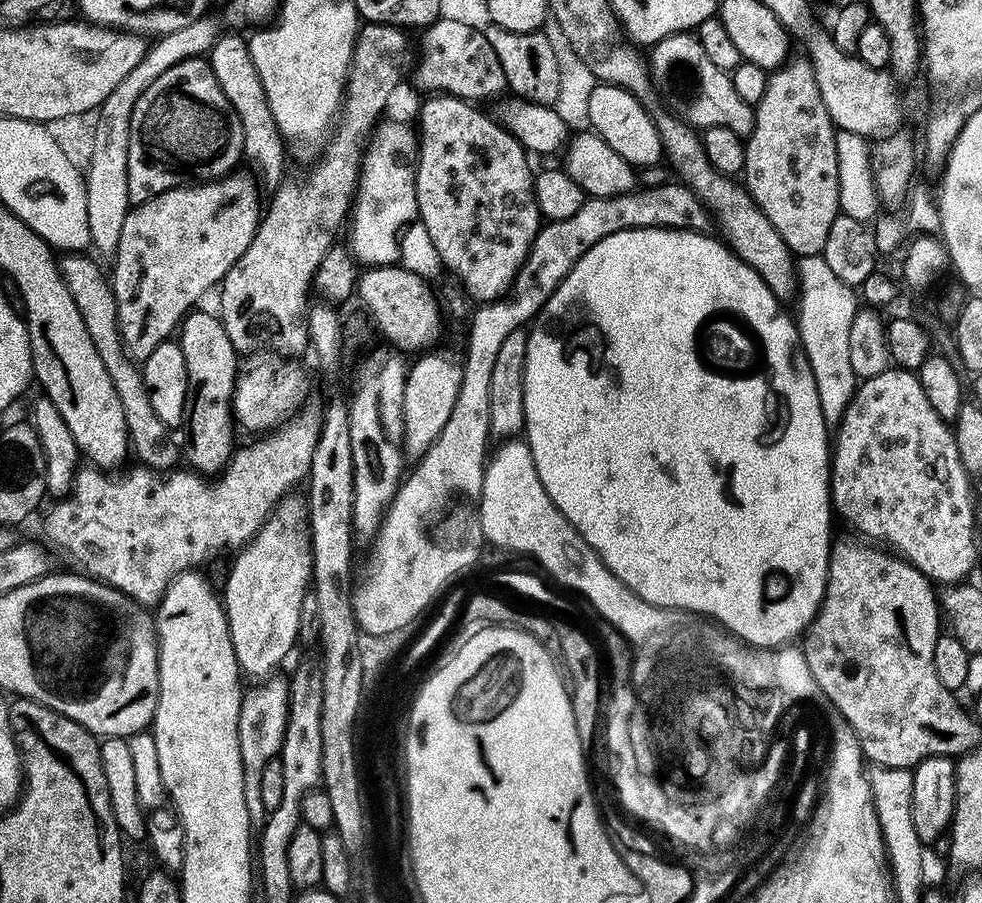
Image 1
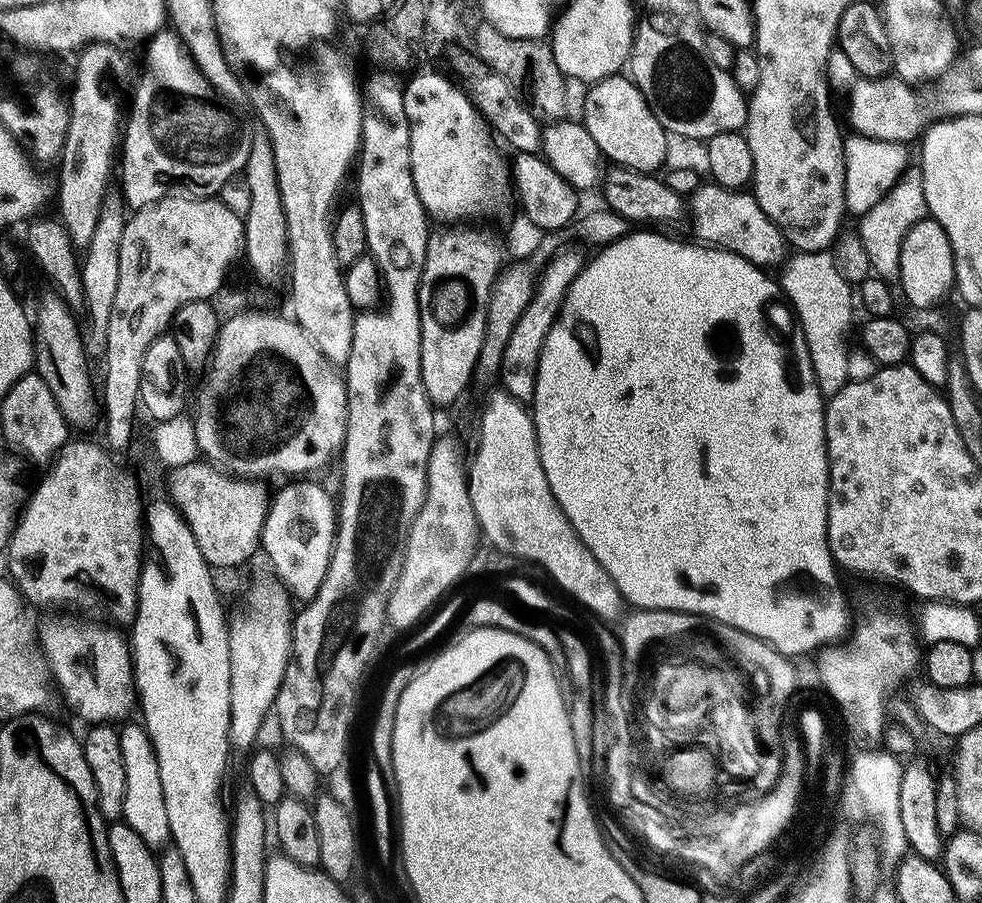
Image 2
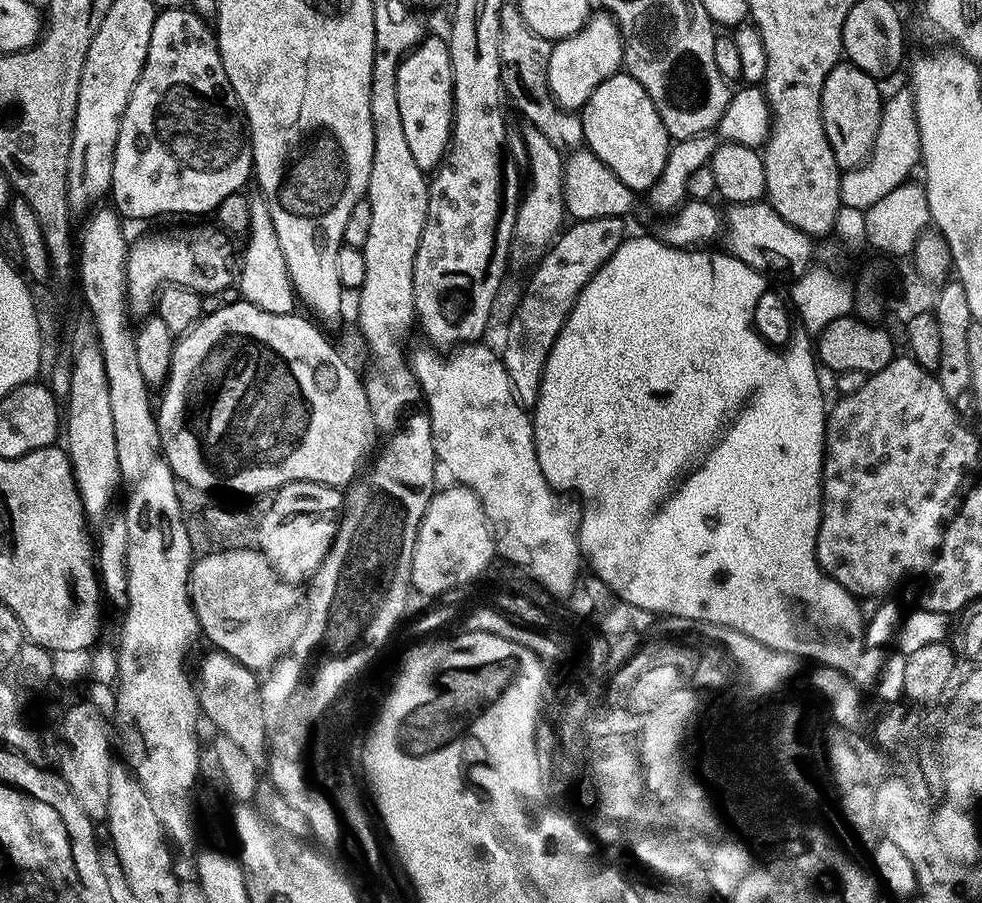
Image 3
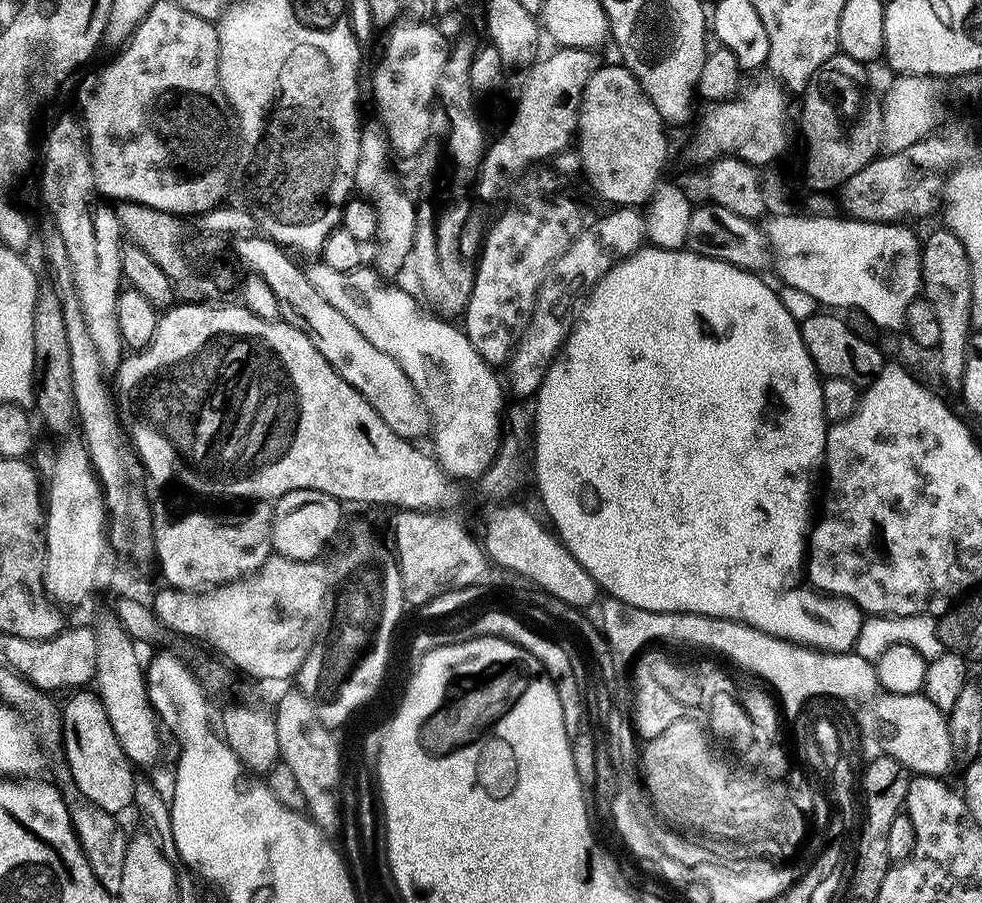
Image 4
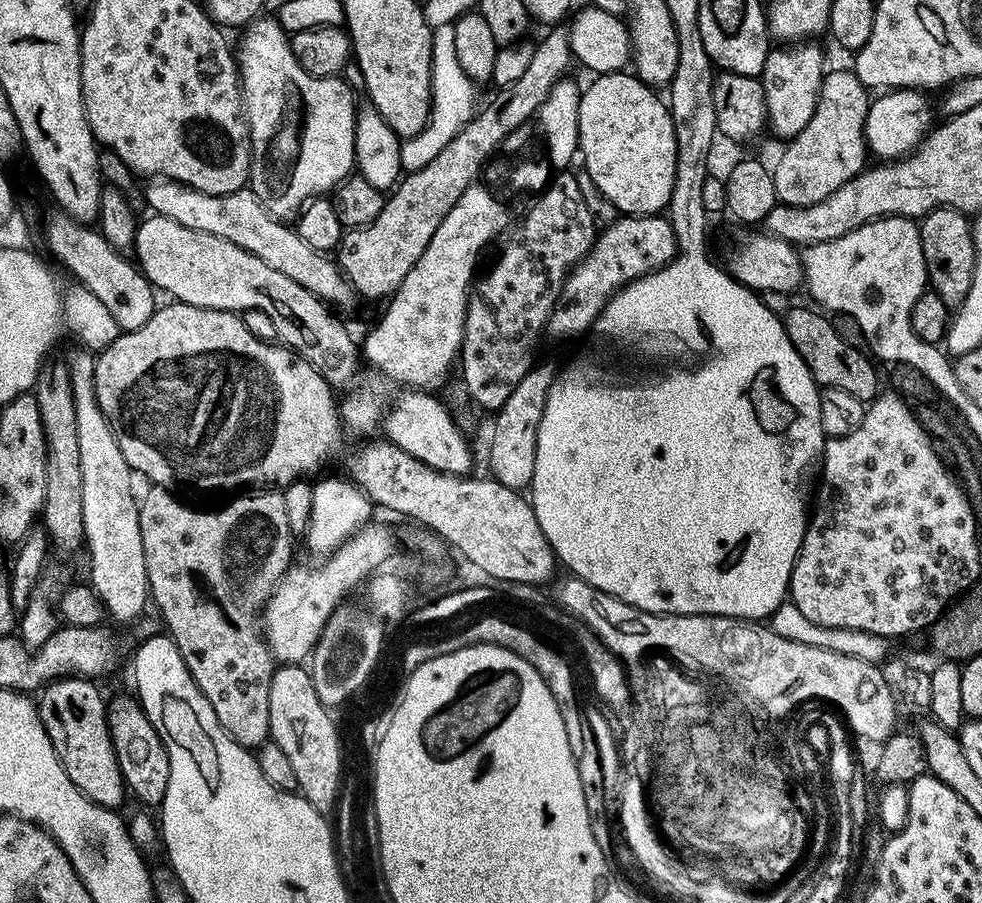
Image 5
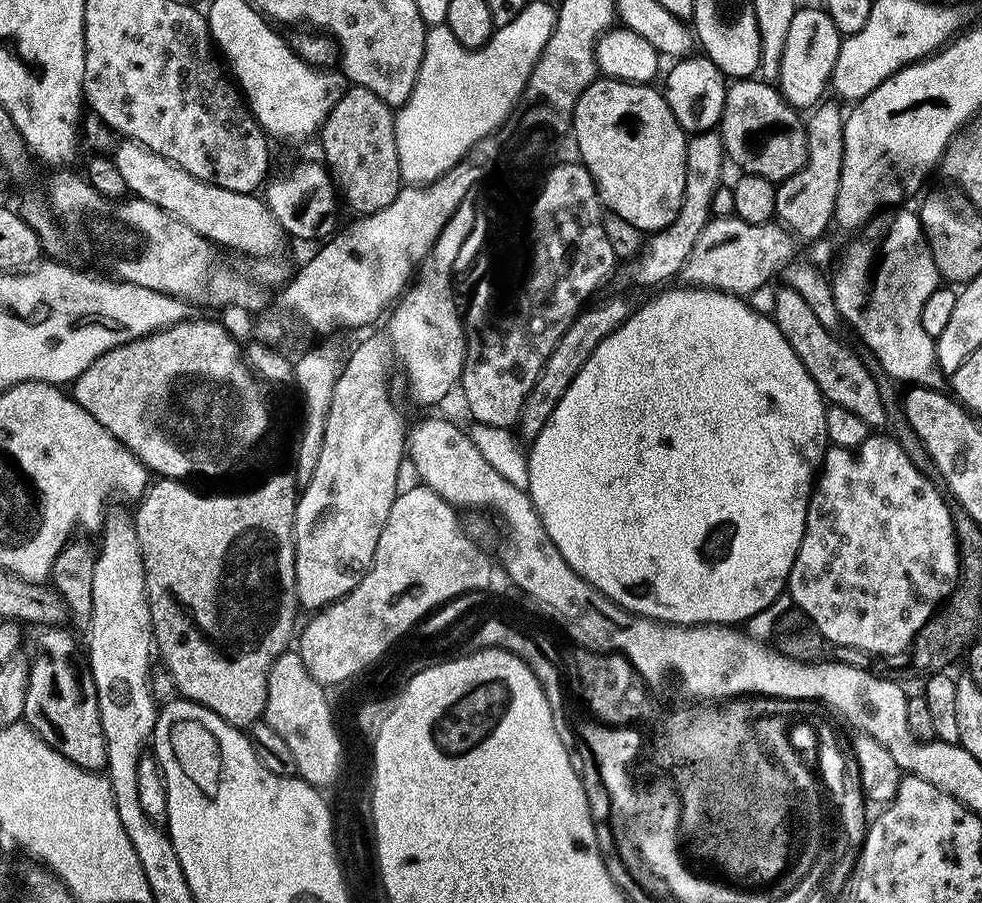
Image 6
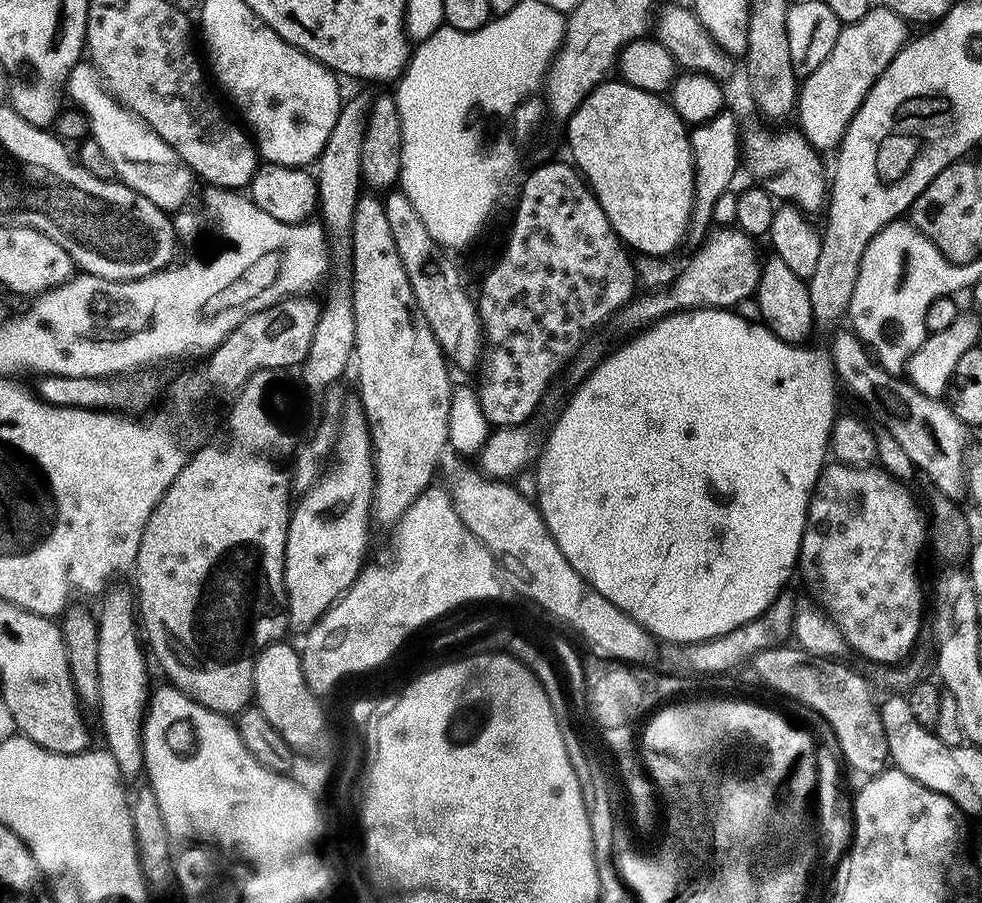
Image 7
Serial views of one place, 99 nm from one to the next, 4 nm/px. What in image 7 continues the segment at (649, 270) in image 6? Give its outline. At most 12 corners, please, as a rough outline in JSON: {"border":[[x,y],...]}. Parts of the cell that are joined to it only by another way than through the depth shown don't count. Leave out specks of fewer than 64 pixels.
{"border":[[723,110],[688,141],[696,175],[690,236],[713,227],[742,168],[742,124]]}

